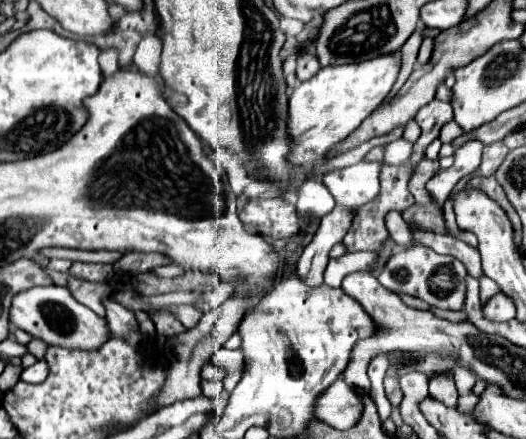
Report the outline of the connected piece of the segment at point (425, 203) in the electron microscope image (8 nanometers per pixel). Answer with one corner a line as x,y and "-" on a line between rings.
423,158
419,162
417,172
413,174
413,178
409,182
409,190
411,190
413,198
415,198
415,204
409,210
405,210
401,216
409,224
417,224
417,226
423,226
427,230
447,234
445,220
443,220
443,210
435,204
433,196
425,188
427,180
435,172
439,172
439,162
433,162
433,160
427,160
427,158

